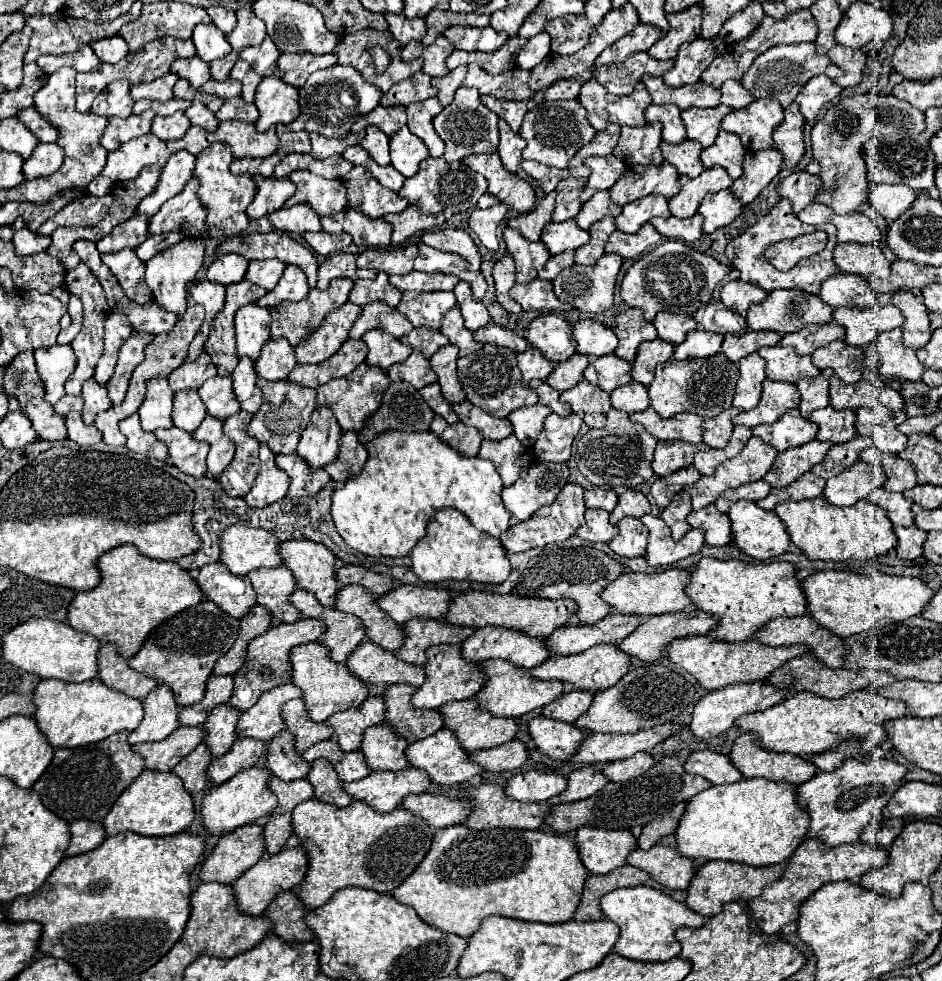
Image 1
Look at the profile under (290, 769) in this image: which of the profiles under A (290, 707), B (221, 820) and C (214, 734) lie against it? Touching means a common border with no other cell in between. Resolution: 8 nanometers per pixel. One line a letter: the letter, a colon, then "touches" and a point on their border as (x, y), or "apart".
A: touches (293, 740)
B: touches (266, 770)
C: apart

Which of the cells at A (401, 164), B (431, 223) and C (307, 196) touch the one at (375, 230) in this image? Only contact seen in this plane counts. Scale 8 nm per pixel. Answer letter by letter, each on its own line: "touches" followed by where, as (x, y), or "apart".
A: apart
B: touches (391, 231)
C: touches (333, 213)

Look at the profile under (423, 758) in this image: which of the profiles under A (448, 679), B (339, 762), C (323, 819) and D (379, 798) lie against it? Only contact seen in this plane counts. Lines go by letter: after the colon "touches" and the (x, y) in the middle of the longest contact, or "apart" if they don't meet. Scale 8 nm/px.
A: apart
B: apart
C: apart
D: touches (422, 770)

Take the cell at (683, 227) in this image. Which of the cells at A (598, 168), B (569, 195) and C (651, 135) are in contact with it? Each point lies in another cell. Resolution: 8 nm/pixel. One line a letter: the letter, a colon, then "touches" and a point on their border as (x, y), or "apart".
A: apart
B: apart
C: apart

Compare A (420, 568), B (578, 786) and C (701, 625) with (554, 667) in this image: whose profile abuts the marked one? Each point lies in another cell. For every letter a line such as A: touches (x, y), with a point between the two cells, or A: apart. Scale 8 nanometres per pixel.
A: apart
B: apart
C: touches (623, 651)

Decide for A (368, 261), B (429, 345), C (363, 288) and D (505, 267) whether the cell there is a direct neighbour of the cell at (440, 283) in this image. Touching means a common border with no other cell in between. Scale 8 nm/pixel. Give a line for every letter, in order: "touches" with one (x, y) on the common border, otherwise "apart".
A: touches (402, 274)
B: apart
C: touches (393, 285)
D: apart

